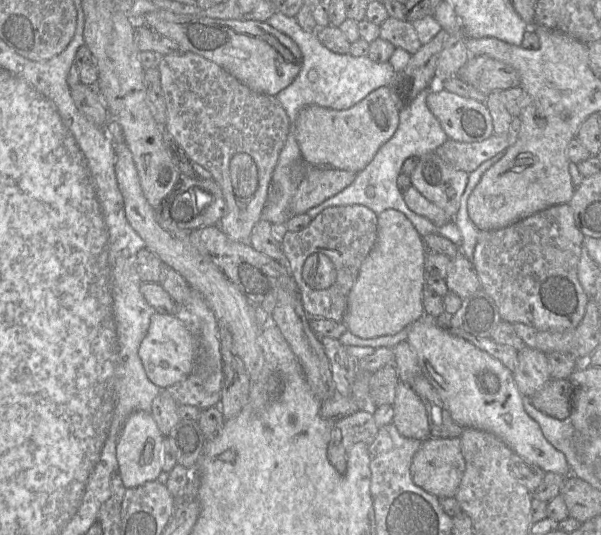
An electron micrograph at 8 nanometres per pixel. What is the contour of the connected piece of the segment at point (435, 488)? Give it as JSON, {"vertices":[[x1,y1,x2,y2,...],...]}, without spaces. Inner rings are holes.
{"vertices":[[429,437,422,441,415,452,411,466,411,479,415,485,438,499,455,497,465,471,460,438]]}

